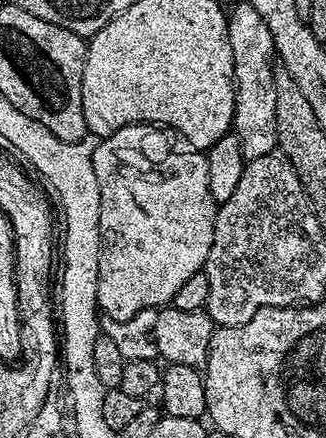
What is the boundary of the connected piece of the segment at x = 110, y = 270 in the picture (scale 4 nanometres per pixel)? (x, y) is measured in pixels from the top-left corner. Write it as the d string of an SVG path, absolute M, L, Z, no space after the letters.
M127 125L126 133L130 133L130 135L126 135L126 139L132 139L132 141L130 141L130 145L126 147L126 157L124 157L124 159L130 159L130 161L122 161L122 159L120 159L120 163L116 163L116 149L122 147L122 145L118 145L122 135L118 135L117 133L103 138L103 140L97 144L94 155L92 156L94 175L98 175L98 187L100 188L100 239L102 242L100 251L100 274L98 275L98 299L96 300L96 304L99 312L103 314L105 318L113 321L125 321L134 315L138 315L138 311L142 311L143 309L155 309L157 307L167 306L169 302L171 302L173 295L178 291L178 287L182 287L182 283L186 283L186 279L190 279L190 275L194 275L203 270L206 259L210 255L210 243L214 239L214 223L216 222L216 211L218 208L218 202L210 195L210 167L208 166L207 156L205 156L203 152L188 151L188 154L185 154L184 151L177 151L174 155L174 159L172 159L172 163L170 163L170 159L166 159L166 161L168 161L166 167L172 169L172 177L162 175L160 181L154 181L154 183L158 183L158 185L152 185L152 181L140 179L140 173L144 173L144 171L140 171L140 169L144 169L144 167L140 165L140 157L134 155L134 153L140 153L140 149L144 149L144 147L142 147L142 143L144 143L144 139L142 139L142 137L144 137L142 125L130 125L130 131L128 131Z

